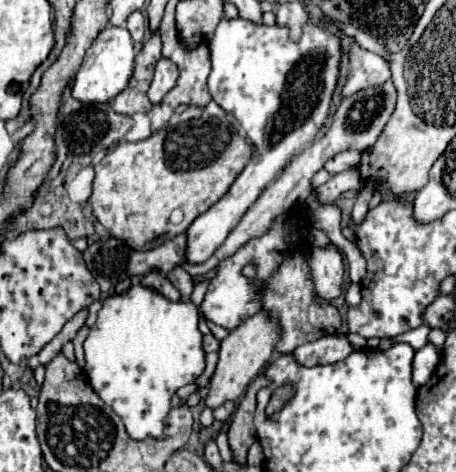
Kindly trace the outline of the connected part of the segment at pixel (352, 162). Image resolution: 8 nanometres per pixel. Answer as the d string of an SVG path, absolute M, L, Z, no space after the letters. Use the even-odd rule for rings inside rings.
M345 150L345 152L339 152L337 156L333 156L325 164L325 170L329 174L339 174L339 172L345 172L349 168L357 168L359 162L361 162L361 152L357 152L357 150Z

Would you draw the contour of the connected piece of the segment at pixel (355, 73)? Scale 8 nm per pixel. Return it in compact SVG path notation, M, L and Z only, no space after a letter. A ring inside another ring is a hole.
M359 44L351 48L349 66L351 66L351 72L343 88L343 96L351 96L363 88L381 86L391 78L387 62L379 54L363 50Z

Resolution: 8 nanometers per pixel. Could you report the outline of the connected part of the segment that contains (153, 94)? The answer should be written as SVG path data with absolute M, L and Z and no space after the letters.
M161 58L159 64L155 66L155 76L149 88L149 100L151 104L159 104L163 100L163 96L177 84L177 66L171 60Z

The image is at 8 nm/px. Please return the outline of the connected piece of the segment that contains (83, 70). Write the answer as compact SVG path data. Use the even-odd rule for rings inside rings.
M107 28L99 32L99 36L93 40L91 48L85 54L81 68L73 76L73 82L71 82L73 98L85 104L109 102L129 86L129 80L133 74L133 62L135 62L135 50L127 28Z

